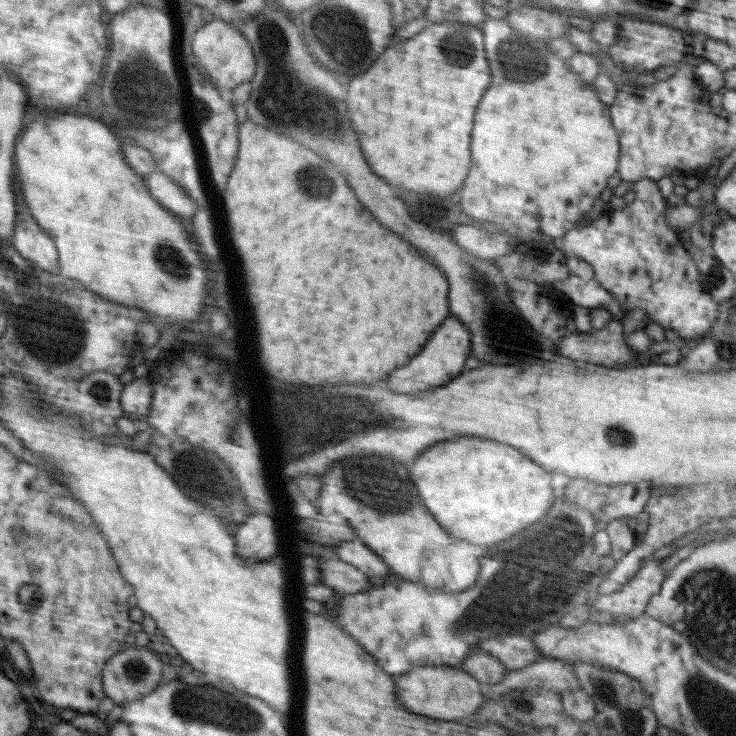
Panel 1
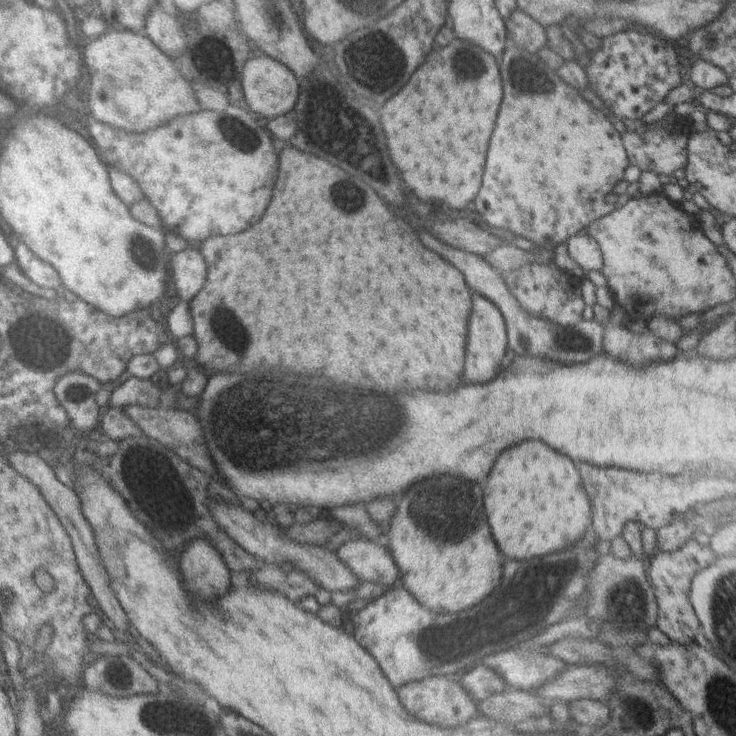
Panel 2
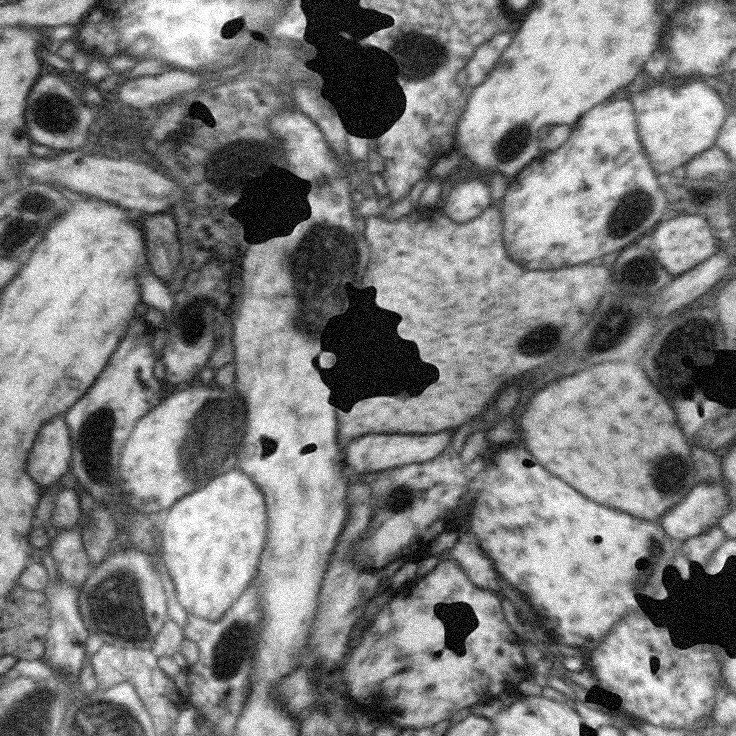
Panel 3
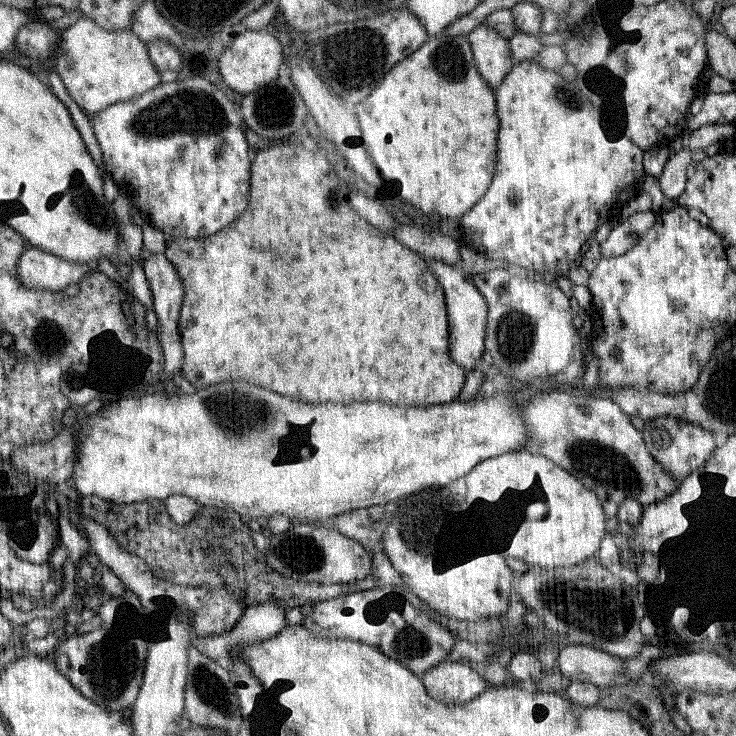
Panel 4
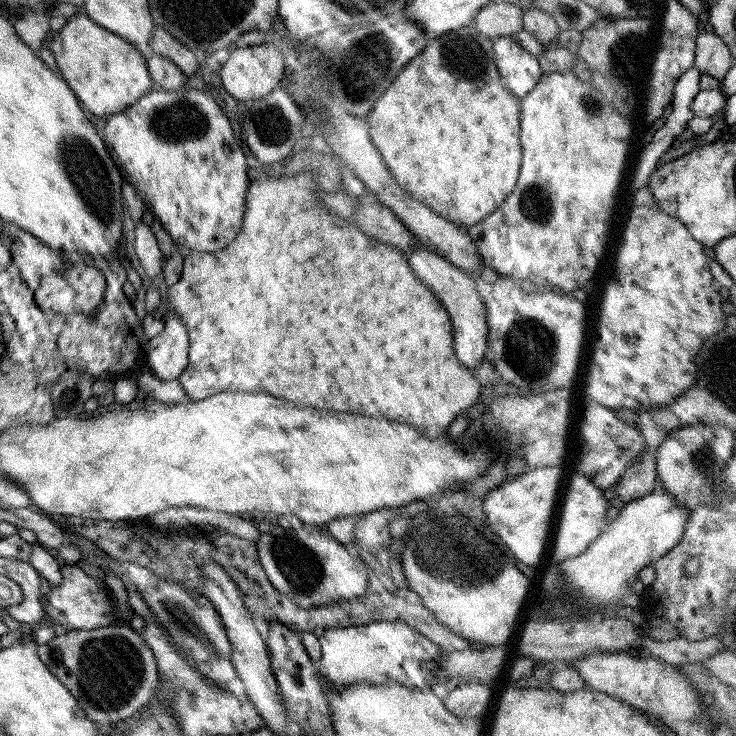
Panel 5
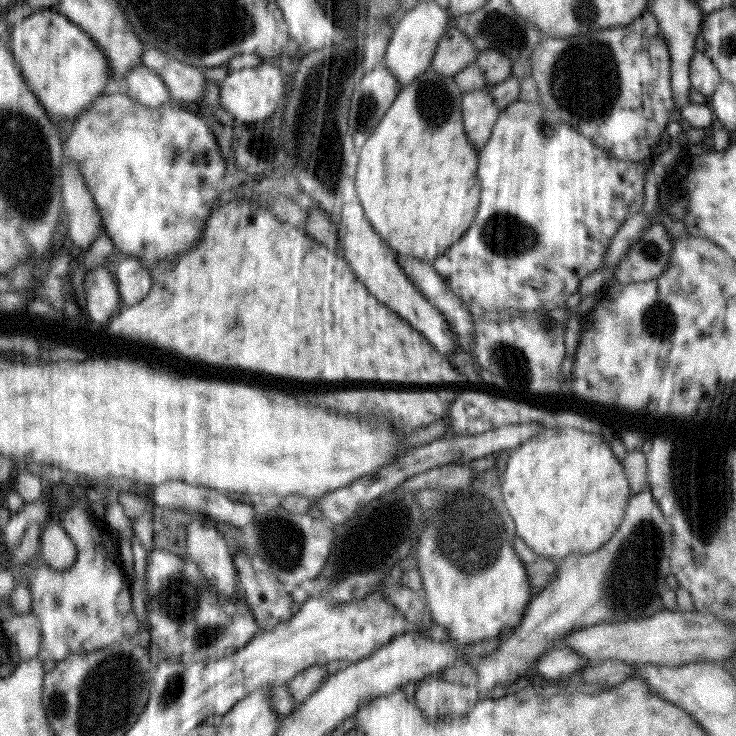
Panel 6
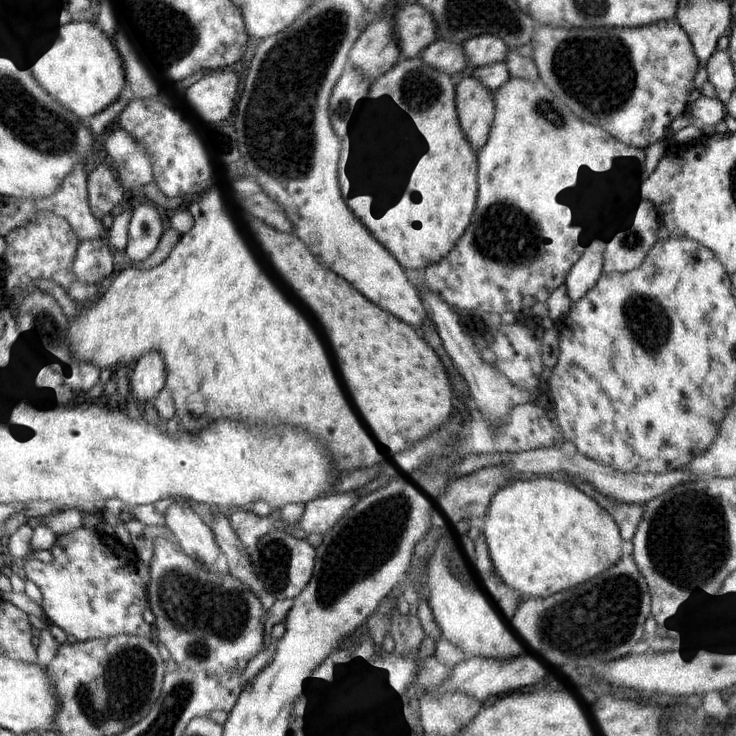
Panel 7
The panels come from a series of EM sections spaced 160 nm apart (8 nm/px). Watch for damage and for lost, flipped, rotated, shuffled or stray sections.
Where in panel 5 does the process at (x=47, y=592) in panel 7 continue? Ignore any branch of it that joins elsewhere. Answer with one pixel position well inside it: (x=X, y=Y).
(x=79, y=605)

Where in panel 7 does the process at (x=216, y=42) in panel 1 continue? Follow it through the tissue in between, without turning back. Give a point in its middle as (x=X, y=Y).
(x=210, y=99)

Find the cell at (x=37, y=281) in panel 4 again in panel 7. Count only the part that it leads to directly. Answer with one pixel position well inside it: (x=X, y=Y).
(x=93, y=263)

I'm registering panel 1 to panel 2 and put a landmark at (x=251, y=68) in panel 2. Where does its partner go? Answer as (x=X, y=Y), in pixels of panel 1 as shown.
(x=203, y=37)

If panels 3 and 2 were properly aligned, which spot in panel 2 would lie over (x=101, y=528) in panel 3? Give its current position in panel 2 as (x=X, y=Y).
(x=524, y=640)

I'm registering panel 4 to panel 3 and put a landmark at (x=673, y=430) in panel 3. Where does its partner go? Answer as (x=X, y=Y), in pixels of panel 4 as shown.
(x=421, y=59)

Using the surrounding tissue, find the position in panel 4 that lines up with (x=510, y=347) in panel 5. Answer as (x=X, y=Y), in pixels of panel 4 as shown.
(x=494, y=339)

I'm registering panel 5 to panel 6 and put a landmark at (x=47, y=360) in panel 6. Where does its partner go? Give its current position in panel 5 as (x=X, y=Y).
(x=45, y=419)

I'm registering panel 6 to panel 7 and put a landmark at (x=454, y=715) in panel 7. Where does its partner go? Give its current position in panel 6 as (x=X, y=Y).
(x=452, y=718)

